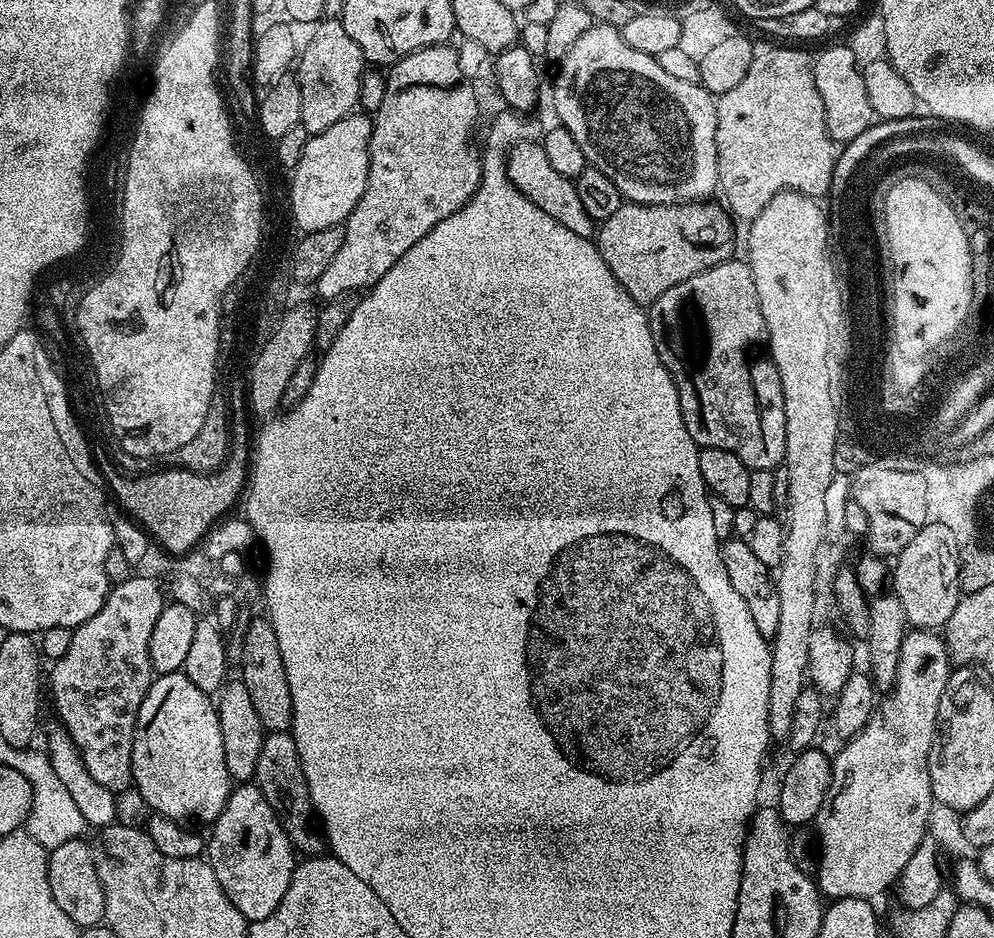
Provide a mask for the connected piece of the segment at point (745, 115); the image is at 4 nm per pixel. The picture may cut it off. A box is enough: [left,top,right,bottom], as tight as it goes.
[716,46,837,197]

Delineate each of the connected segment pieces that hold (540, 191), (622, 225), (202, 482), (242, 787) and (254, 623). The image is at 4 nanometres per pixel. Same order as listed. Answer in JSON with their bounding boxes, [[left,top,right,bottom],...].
[[506,138,594,237],[594,202,731,306],[106,421,249,552],[206,782,298,920],[242,618,294,732]]

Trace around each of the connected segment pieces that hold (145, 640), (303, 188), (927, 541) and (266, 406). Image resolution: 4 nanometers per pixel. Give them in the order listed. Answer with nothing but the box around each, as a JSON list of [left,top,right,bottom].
[[51,574,165,794],[290,114,372,233],[890,524,962,630],[247,309,316,418]]

